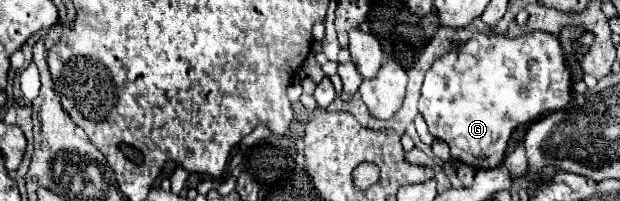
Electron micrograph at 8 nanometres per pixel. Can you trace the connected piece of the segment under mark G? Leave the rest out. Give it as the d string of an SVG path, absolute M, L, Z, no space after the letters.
M534 31L518 37L506 33L476 33L468 43L442 55L426 73L420 93L420 113L430 133L450 145L450 155L476 169L492 169L502 165L506 145L516 127L540 119L552 111L564 109L572 101L572 79L564 61L564 49L556 35Z

